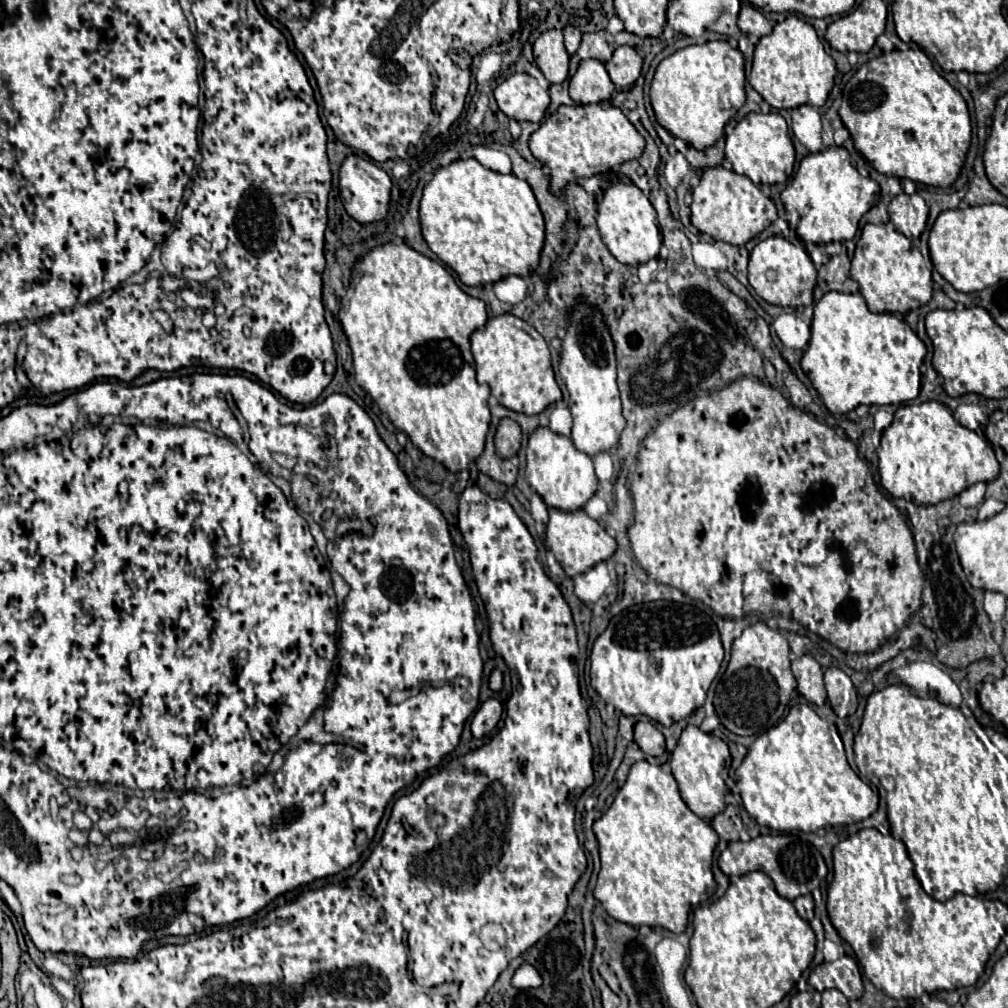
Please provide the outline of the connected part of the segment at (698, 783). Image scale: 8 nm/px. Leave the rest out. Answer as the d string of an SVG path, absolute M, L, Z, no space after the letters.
M696 725L684 727L684 731L678 739L678 745L672 751L670 767L672 767L674 779L678 781L680 795L684 799L684 803L702 819L712 819L726 807L724 797L728 793L728 787L726 787L724 778L728 777L732 762L730 756L728 745L722 739L700 731L700 727L696 727Z

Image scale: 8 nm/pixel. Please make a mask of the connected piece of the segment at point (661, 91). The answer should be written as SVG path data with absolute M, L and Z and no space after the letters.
M726 41L690 45L666 57L650 85L650 103L656 121L672 135L702 151L724 137L724 127L744 105L744 57Z

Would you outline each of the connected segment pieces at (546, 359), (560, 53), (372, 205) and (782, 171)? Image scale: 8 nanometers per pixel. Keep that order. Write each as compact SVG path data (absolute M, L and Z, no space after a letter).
M512 313L494 317L486 323L484 329L474 331L470 341L472 341L474 361L476 361L478 383L490 385L492 395L506 409L524 415L538 415L548 405L562 401L562 391L554 377L552 355L548 345L544 337L520 317Z
M546 31L534 43L534 59L548 83L562 83L568 77L570 55L564 49L562 31Z
M356 155L344 159L340 167L340 197L346 213L358 223L376 223L386 219L390 207L390 189L392 189L392 181L388 173L382 171L378 165Z
M776 111L768 115L748 113L726 137L726 159L732 163L736 173L750 177L756 185L786 183L792 177L796 159L786 119Z

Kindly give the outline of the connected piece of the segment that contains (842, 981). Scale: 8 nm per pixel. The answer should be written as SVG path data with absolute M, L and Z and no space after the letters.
M844 955L834 963L826 965L828 969L832 969L832 987L842 991L848 999L860 999L864 995L864 987L862 987L862 975L858 969L858 963Z

